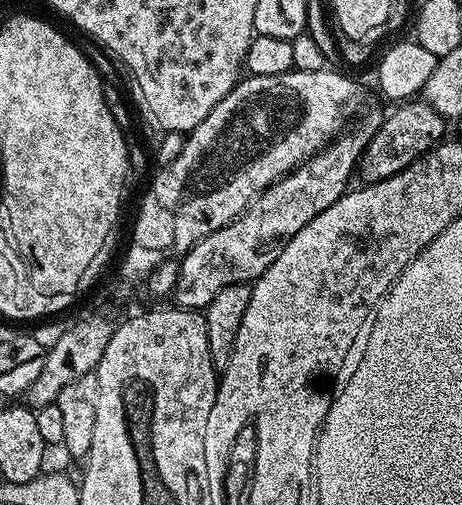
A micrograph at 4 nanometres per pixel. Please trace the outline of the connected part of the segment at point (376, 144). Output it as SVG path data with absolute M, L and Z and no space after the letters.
M410 99L398 104L397 109L389 118L378 124L373 133L371 143L361 153L359 162L360 180L367 185L374 185L399 171L406 169L411 163L415 163L418 157L425 154L446 136L446 118L439 115L430 107L429 102L424 99Z

